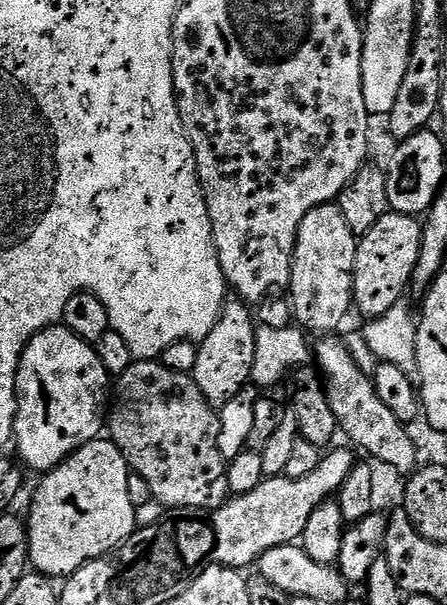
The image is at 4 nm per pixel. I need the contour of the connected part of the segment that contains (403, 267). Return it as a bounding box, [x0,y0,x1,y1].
[353,213,423,317]

